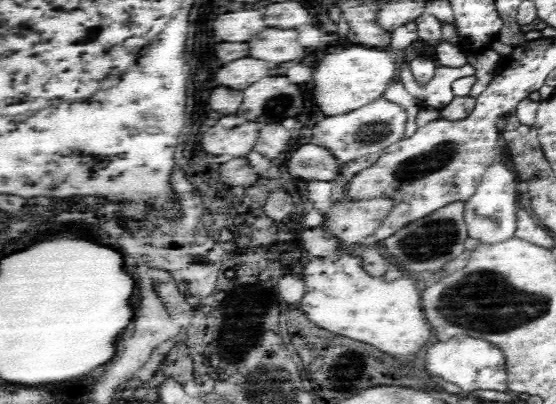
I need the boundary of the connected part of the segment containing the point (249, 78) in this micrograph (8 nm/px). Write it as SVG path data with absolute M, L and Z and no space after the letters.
M240 58L240 60L234 60L226 66L222 66L216 74L216 80L224 86L244 90L264 76L268 76L268 64L266 62L254 60L254 58Z

